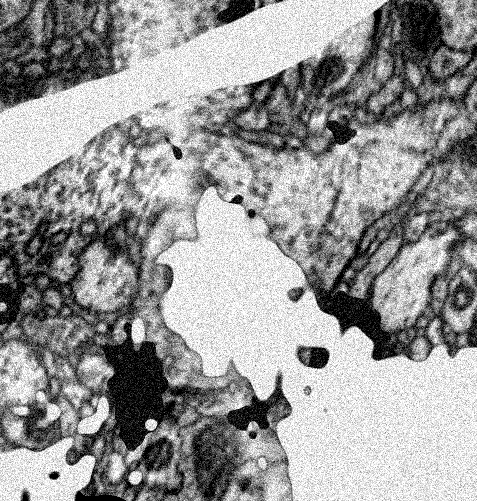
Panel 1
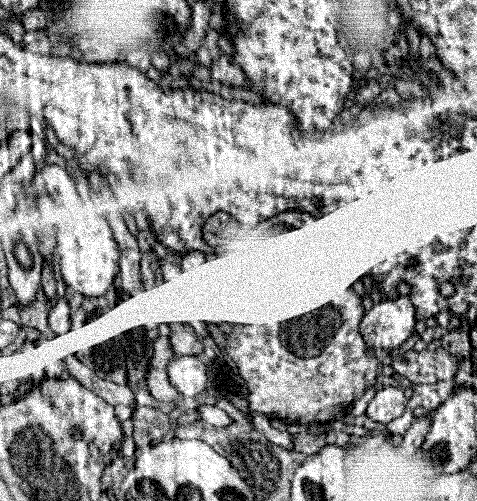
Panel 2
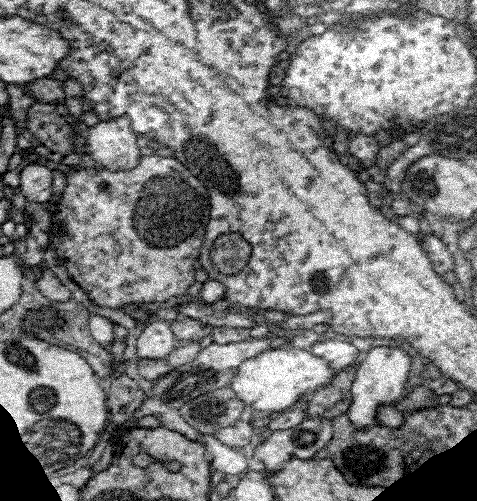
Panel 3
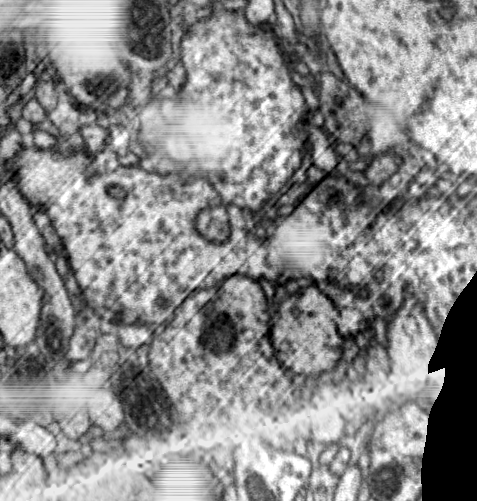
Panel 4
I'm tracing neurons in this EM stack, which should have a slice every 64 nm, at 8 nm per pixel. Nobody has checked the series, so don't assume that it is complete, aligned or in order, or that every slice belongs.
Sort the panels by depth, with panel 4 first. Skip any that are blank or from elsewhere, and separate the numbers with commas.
4, 1, 2, 3

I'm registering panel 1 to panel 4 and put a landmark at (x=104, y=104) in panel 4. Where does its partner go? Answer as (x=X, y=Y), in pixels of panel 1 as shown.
(x=332, y=86)

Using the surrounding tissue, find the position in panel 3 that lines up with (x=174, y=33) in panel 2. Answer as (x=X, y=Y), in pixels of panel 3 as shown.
(x=416, y=183)

